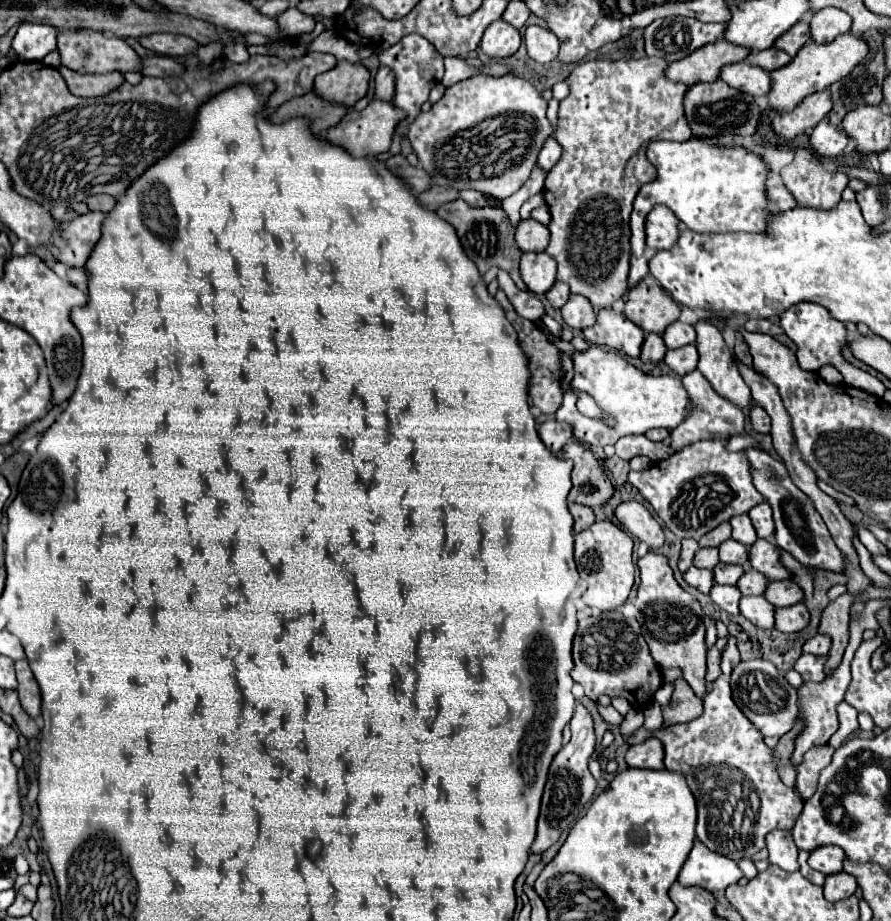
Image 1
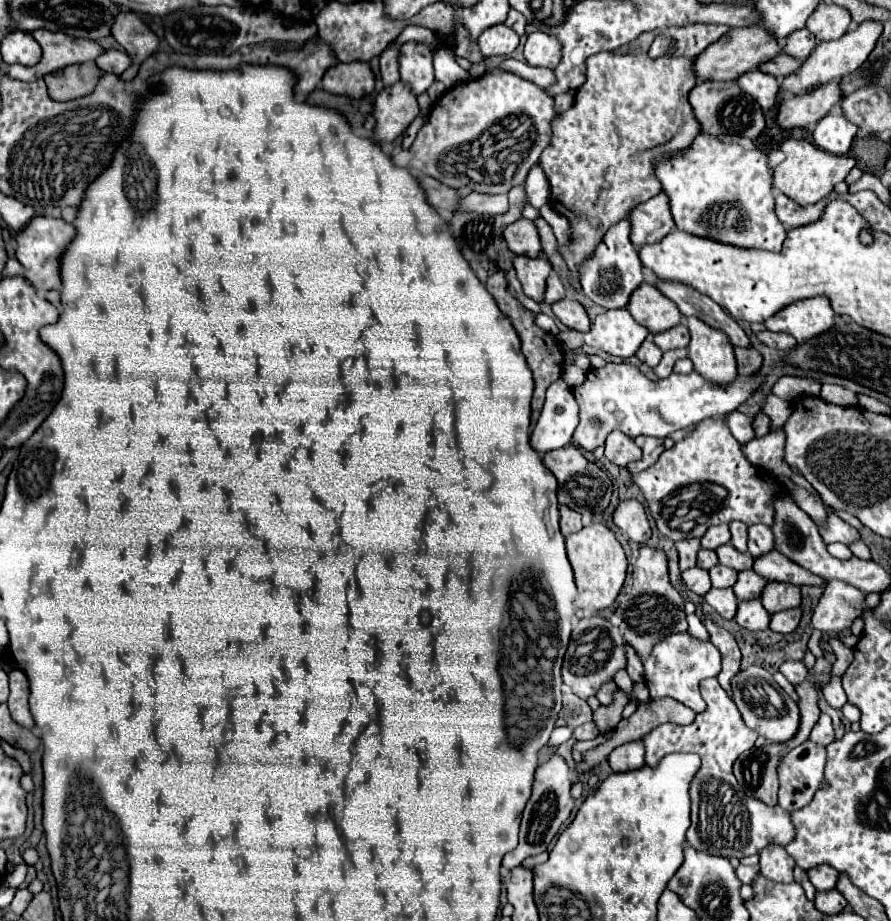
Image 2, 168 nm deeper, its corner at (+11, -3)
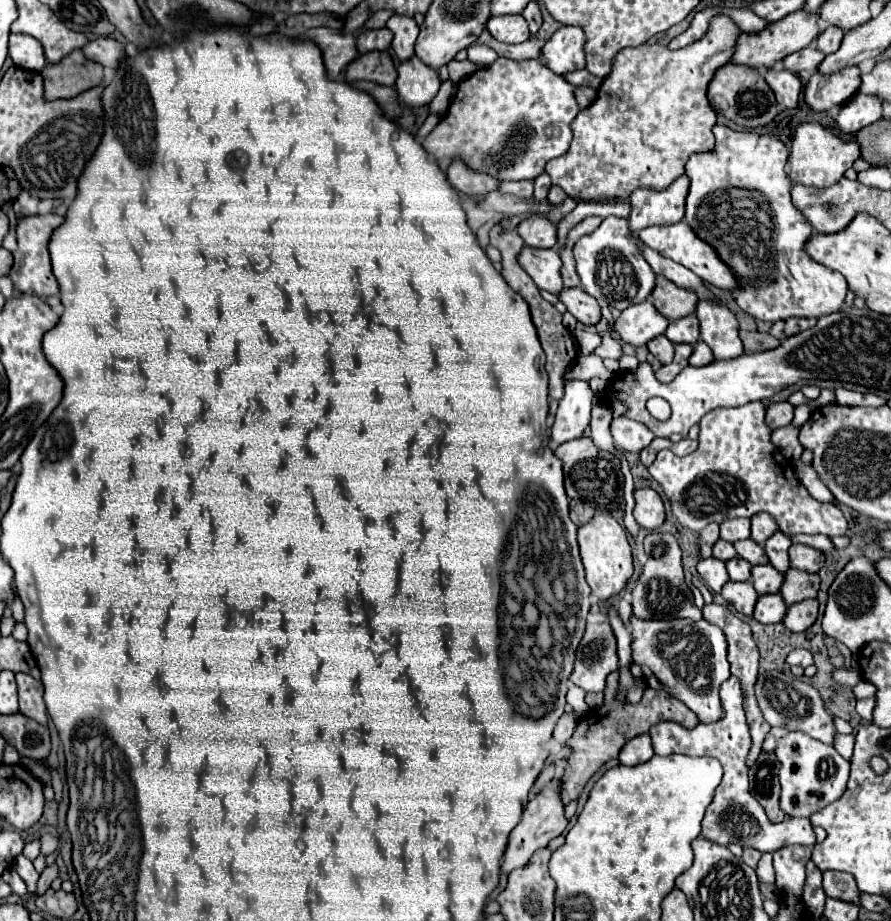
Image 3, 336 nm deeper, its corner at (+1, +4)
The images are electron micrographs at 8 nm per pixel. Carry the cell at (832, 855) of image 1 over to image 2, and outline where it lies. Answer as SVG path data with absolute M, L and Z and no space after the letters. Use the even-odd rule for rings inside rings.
M816 866L816 868L808 870L808 878L818 892L828 892L828 890L836 888L838 872L834 868L828 868L828 866Z

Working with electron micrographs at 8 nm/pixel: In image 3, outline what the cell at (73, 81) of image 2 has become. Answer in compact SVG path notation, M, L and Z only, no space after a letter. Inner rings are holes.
M72 51L56 65L46 65L42 69L44 77L44 97L72 99L104 81L104 67L96 61L86 59L82 51Z

